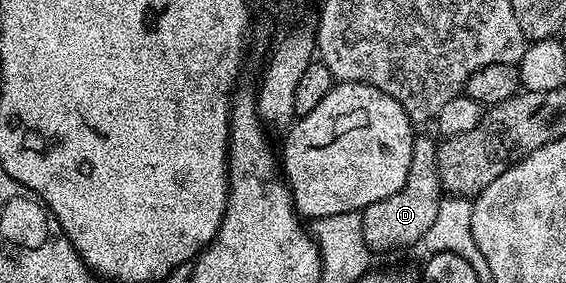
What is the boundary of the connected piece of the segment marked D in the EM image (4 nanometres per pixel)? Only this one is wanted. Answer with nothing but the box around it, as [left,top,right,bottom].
[362,134,442,252]

